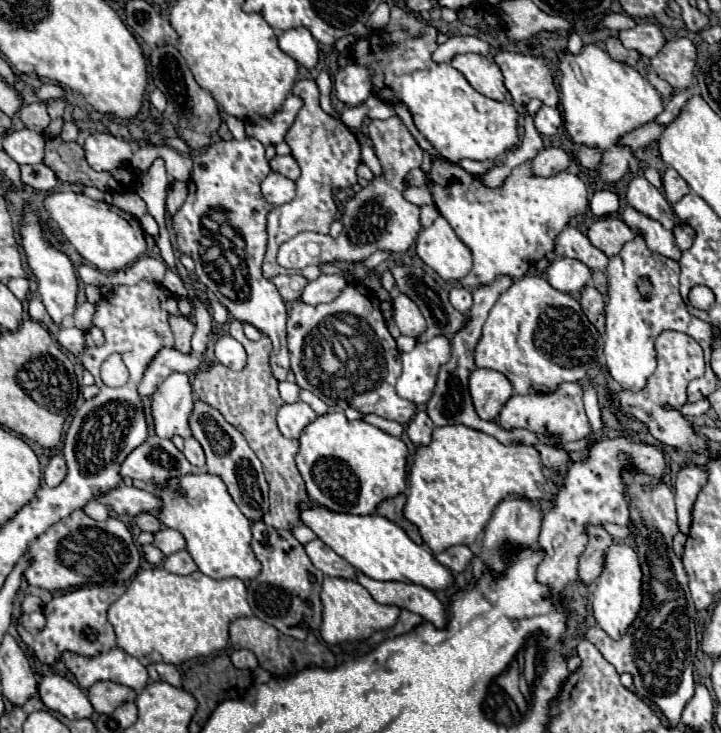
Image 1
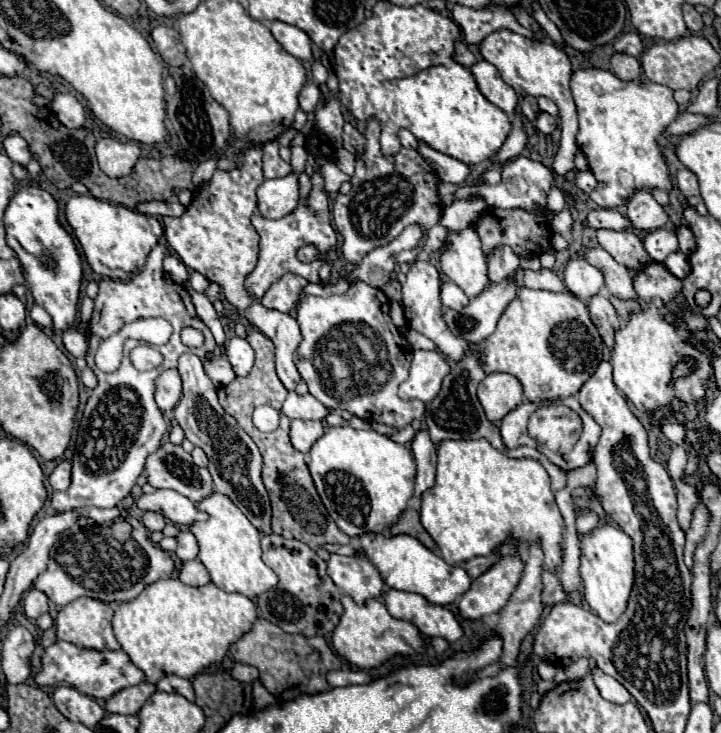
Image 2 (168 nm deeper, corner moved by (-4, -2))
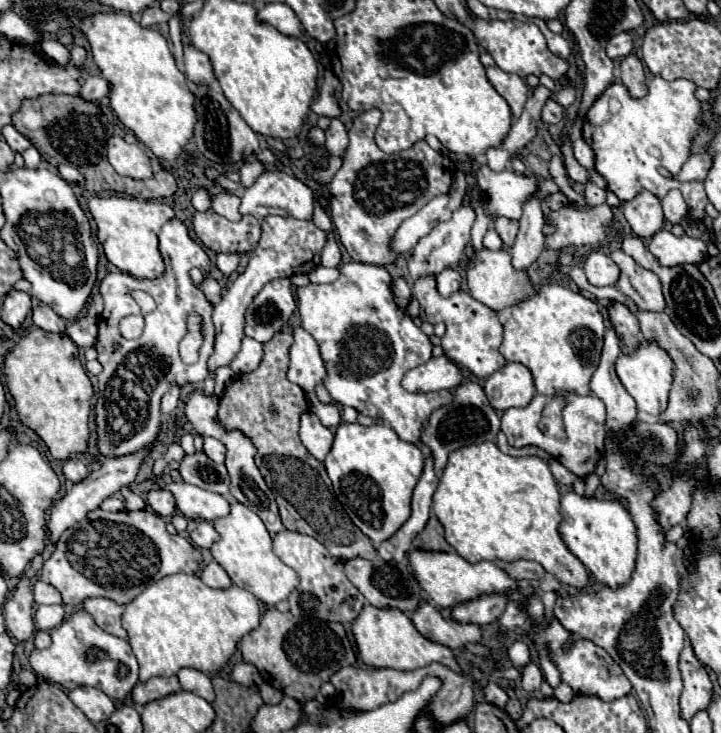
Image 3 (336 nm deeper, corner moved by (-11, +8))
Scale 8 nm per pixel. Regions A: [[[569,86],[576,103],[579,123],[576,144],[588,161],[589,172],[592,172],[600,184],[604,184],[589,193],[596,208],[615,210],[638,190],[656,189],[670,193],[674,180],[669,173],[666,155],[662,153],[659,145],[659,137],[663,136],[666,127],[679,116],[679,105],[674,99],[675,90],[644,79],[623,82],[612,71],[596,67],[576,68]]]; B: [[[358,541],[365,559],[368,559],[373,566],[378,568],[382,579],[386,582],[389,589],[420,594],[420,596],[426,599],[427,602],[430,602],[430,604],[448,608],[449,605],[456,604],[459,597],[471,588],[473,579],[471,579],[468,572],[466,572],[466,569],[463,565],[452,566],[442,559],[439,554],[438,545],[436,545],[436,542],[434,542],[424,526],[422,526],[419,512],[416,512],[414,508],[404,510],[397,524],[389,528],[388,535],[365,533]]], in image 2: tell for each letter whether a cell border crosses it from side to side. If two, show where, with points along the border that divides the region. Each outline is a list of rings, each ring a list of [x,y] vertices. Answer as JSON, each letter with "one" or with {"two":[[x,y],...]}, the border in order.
{"A":"one","B":{"two":[[388,535],[405,532],[438,554]]}}

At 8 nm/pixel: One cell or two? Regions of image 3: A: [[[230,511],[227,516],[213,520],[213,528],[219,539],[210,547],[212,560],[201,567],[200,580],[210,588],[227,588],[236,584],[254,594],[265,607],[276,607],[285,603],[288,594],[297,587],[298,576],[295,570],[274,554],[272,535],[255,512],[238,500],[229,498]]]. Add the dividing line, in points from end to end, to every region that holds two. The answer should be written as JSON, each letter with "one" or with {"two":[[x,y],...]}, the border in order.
{"A":{"two":[[213,558],[224,571],[233,583]]}}

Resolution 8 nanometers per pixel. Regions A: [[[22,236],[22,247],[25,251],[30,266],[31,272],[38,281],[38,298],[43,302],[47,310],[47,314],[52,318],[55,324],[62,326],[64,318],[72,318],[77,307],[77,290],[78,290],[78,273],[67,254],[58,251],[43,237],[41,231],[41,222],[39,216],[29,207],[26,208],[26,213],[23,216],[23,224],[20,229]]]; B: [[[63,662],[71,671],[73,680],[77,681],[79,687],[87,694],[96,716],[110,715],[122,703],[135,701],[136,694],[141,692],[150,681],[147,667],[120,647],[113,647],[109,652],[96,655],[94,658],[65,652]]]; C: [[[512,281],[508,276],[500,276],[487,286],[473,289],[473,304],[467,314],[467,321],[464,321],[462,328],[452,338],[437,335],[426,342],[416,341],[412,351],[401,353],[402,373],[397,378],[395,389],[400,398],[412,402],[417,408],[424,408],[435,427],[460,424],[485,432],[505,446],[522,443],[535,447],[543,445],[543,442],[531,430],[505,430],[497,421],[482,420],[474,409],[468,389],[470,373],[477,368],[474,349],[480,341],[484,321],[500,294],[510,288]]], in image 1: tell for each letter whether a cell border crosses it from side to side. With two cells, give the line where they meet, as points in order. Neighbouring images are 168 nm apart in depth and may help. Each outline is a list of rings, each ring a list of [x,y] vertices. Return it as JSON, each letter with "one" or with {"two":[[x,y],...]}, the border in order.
{"A":"one","B":{"two":[[85,691],[96,681],[108,680],[127,685],[136,693]]},"C":{"two":[[450,338],[450,357],[438,369],[433,392],[424,407]]}}

